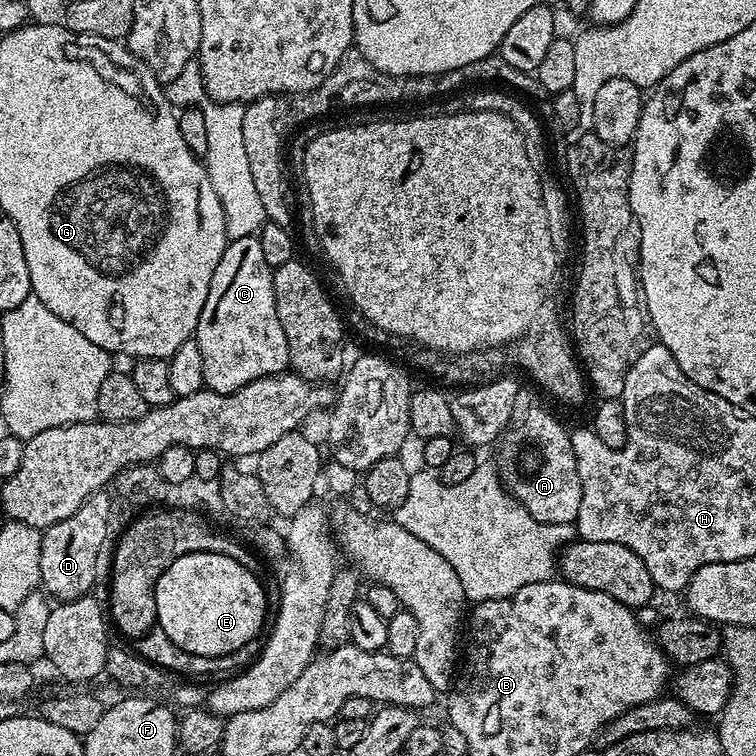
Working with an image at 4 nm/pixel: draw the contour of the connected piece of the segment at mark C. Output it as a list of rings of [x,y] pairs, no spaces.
[[[259,235],[229,239],[218,266],[214,266],[214,278],[210,278],[210,294],[206,294],[206,306],[198,314],[198,326],[194,339],[202,350],[202,374],[209,392],[233,392],[244,388],[263,376],[278,376],[289,367],[286,334],[282,322],[278,322],[278,310],[274,302],[274,269],[262,254]]]

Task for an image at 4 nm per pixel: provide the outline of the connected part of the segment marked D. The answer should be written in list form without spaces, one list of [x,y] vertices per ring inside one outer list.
[[[107,491],[95,492],[70,518],[51,524],[43,529],[40,547],[40,584],[43,591],[53,601],[77,600],[89,595],[96,584],[96,575],[100,572],[100,555],[109,543],[106,538],[110,502],[112,496]]]

